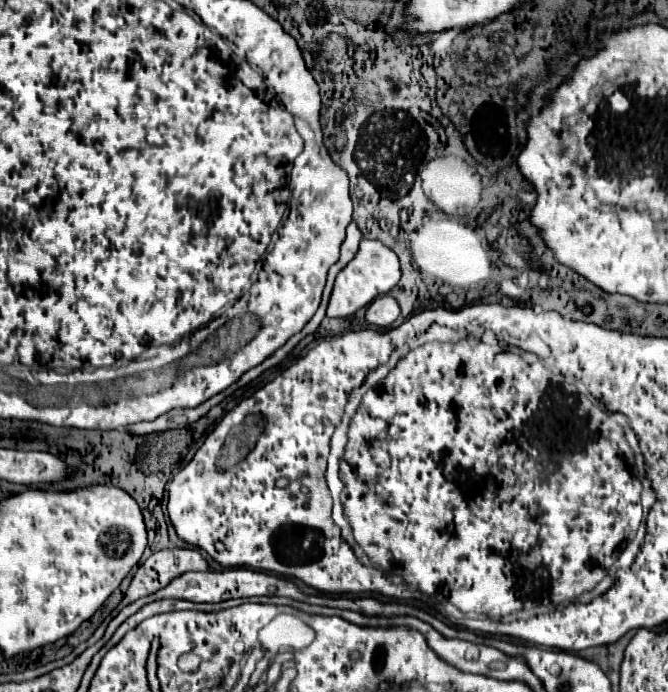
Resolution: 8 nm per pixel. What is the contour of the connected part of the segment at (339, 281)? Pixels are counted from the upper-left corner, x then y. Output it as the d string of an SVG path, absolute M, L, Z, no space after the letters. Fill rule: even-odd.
M363 239L355 259L337 275L331 301L327 307L327 317L347 317L357 309L369 305L375 297L391 291L401 277L397 255L377 239Z

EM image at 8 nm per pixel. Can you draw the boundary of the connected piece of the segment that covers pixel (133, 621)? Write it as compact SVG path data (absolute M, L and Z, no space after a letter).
M153 601L145 607L141 607L135 615L131 615L113 635L113 643L117 643L129 629L137 627L143 619L147 617L153 617L157 613L167 613L167 611L189 611L189 609L201 609L201 605L195 605L195 603L189 603L189 601Z

